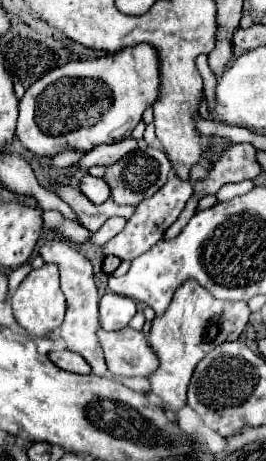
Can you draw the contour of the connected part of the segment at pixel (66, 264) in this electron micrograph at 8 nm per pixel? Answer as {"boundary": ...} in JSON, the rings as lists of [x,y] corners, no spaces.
{"boundary":[[[61,239],[47,241],[39,249],[39,255],[47,263],[55,263],[61,273],[61,291],[67,297],[67,315],[61,325],[61,337],[65,339],[67,349],[79,353],[91,365],[93,373],[103,377],[107,373],[107,365],[103,359],[103,349],[95,335],[95,331],[99,329],[99,293],[97,293],[97,285],[93,279],[91,261],[87,257],[83,257],[69,241],[61,241]]]}

